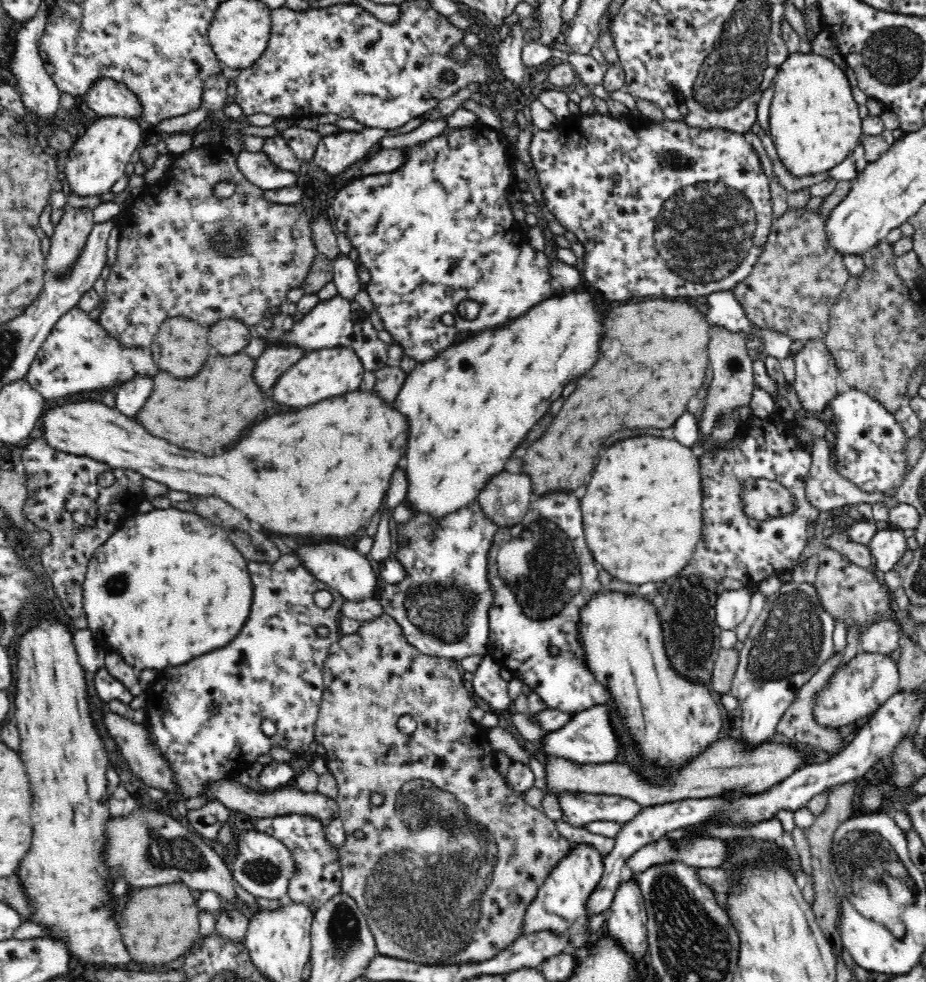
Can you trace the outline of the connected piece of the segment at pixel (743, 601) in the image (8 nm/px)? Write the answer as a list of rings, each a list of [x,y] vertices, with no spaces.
[[[749,588],[724,590],[718,595],[715,605],[715,621],[724,630],[738,626],[746,618],[751,592]]]

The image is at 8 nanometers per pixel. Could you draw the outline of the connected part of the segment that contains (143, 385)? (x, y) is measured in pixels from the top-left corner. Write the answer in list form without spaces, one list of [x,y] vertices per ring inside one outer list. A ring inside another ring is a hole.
[[[136,377],[133,381],[124,383],[116,392],[115,407],[130,419],[136,420],[136,414],[142,410],[150,392],[152,392],[152,378]]]

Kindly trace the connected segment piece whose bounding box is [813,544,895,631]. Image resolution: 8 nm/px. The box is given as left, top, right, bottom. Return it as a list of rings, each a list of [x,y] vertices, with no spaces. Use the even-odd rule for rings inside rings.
[[[825,546],[817,554],[819,565],[816,580],[813,583],[820,595],[822,606],[836,619],[844,618],[847,624],[858,622],[860,631],[868,628],[870,622],[875,623],[876,614],[884,614],[894,609],[890,592],[886,589],[881,575],[873,570],[865,569],[854,564],[841,552]]]

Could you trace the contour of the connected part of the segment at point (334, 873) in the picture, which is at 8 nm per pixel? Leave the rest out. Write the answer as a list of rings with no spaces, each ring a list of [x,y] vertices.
[[[304,814],[256,818],[252,828],[277,838],[293,852],[297,864],[297,875],[291,878],[287,898],[294,902],[303,902],[315,913],[328,898],[342,891],[342,871],[338,865],[339,851],[332,849],[324,839],[324,827],[319,824],[318,819]]]

